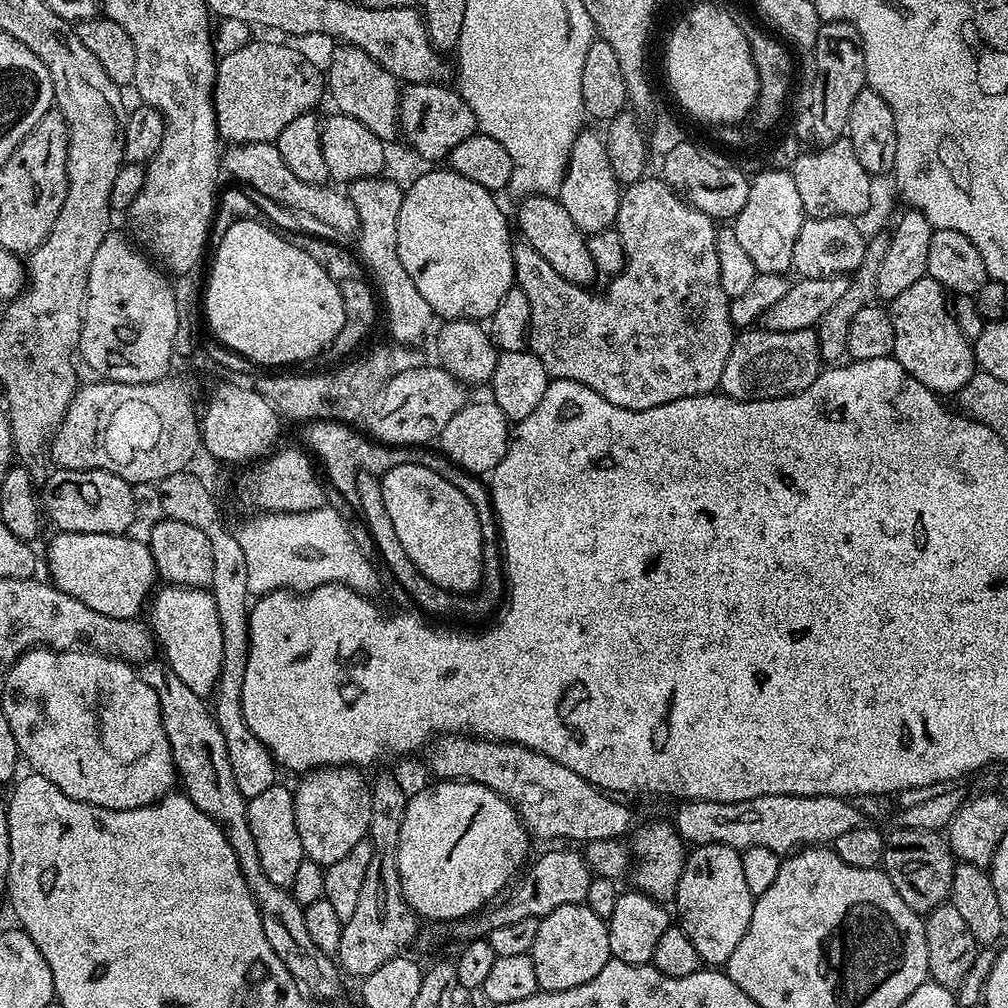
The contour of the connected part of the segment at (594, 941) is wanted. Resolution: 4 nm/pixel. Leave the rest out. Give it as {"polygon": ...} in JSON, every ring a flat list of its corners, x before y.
{"polygon":[[587,904,558,906,548,916,540,920,538,938,534,938,531,953,534,974,538,974,538,989,541,992,561,992,582,982,590,982,602,966,610,959,610,938,605,920,598,918]]}

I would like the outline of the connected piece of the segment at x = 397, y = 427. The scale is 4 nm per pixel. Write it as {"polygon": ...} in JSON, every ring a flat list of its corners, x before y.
{"polygon":[[439,366,408,368,405,372,397,371,386,382,382,394,374,398,374,410,370,410,370,418,366,421,367,435,382,444,431,445,446,428,446,422,450,422,450,418,454,418,454,414,458,414,458,410,462,410,470,402,467,391,469,389,458,377,451,376,445,368]]}

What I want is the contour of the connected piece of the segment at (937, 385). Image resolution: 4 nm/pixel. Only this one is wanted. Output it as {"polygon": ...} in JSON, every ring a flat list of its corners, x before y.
{"polygon":[[926,275,918,282,914,282,914,286,910,286,905,292,898,294,898,298,890,301,890,313,894,322,892,356,910,375,918,378,918,382,922,382,922,386,926,386,931,392,937,394,945,394,944,392,954,394,958,390,962,390,962,386,966,386,966,382,970,382,970,378,978,371,976,359,972,353,972,340,964,337,959,322,952,317,952,312,948,309,947,298,949,299,944,287]]}

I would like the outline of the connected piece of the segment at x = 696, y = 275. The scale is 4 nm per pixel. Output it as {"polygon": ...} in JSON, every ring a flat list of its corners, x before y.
{"polygon":[[645,178,636,184,629,184,623,189,614,227,616,233,622,238,622,246,626,250,626,262,620,275,613,276,607,281,608,289,604,293,587,292,582,285,571,284,568,281,571,279,565,273,554,270,554,266,550,266,550,262,546,262,546,258,542,258,542,254,538,254,538,250,534,250,528,244,520,242,513,247,512,257,516,271,514,284,515,287,522,290,522,294,526,294,526,302,530,302,528,348,538,358,538,362,542,362,542,366,546,366,552,380,573,380,582,386,590,386,590,390,594,390,602,398,606,398,606,402,631,412,650,410,654,406,662,406,682,398,715,393,720,387,722,370,726,370,726,358,730,358,732,344,738,335,737,329,732,326,730,298,720,285,718,250,716,249,717,221,708,217,700,206,689,202,663,179]]}

